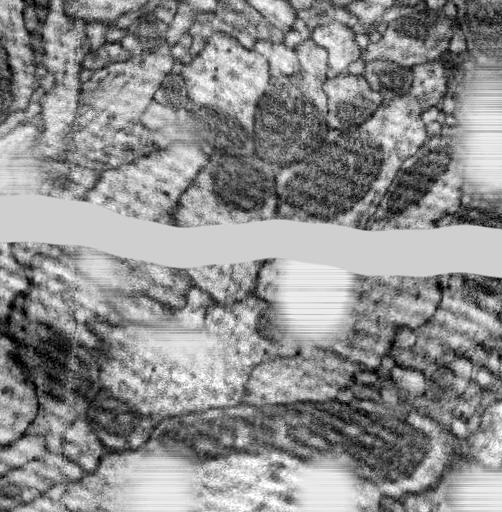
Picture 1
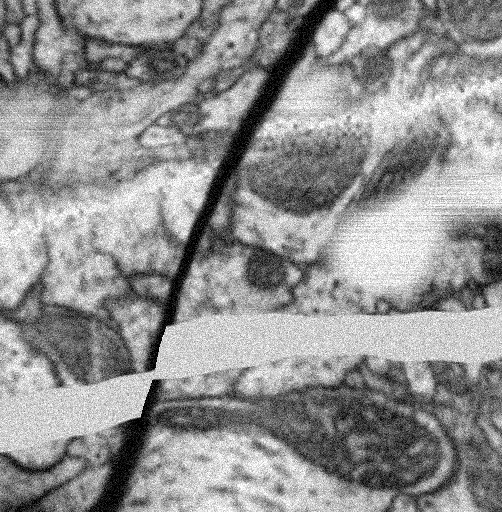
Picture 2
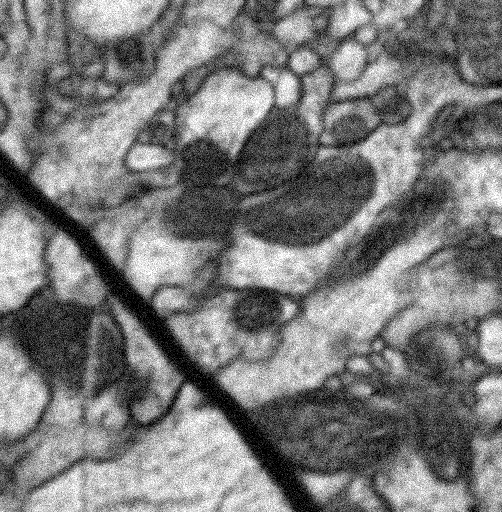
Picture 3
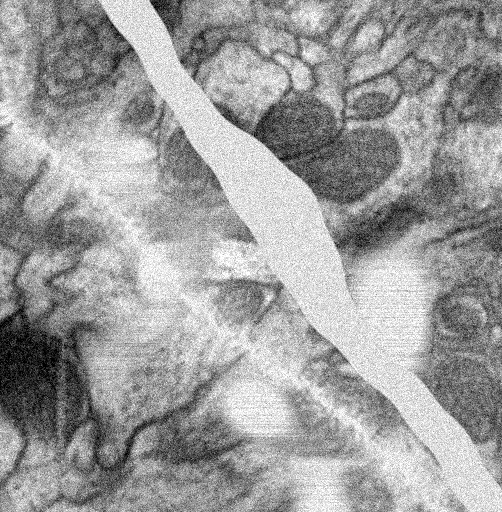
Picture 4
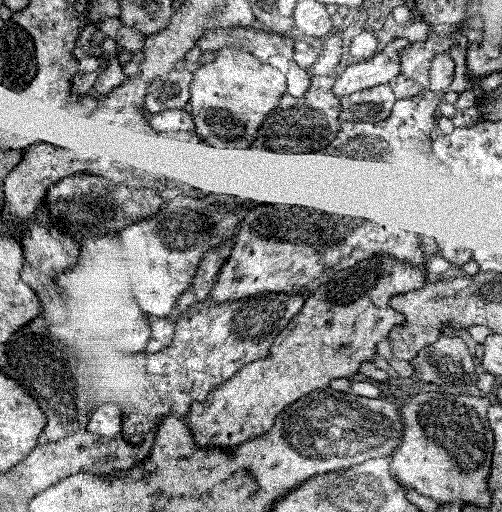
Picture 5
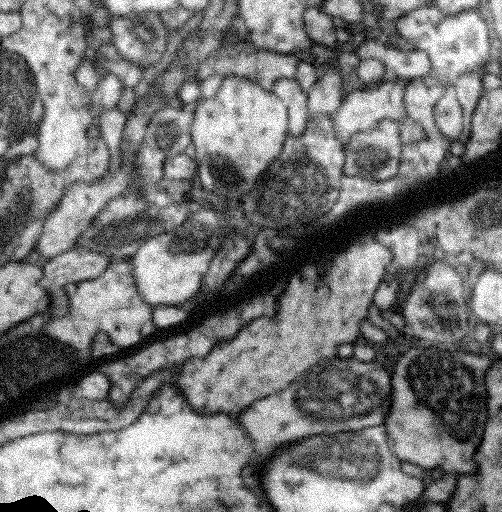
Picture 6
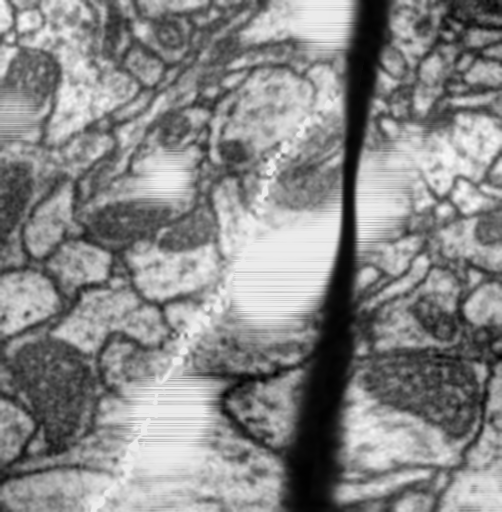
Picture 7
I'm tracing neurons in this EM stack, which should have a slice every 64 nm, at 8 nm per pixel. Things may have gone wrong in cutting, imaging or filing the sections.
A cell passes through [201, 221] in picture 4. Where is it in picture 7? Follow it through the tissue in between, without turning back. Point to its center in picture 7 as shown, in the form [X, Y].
[168, 267]

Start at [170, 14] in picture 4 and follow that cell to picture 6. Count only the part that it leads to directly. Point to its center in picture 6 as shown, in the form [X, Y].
[142, 39]

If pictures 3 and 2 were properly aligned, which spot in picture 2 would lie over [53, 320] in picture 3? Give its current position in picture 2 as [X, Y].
[50, 320]

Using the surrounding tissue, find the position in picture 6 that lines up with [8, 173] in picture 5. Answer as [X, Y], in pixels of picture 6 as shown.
[46, 211]

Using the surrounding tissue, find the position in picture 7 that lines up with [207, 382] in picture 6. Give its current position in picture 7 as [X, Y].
[269, 406]

